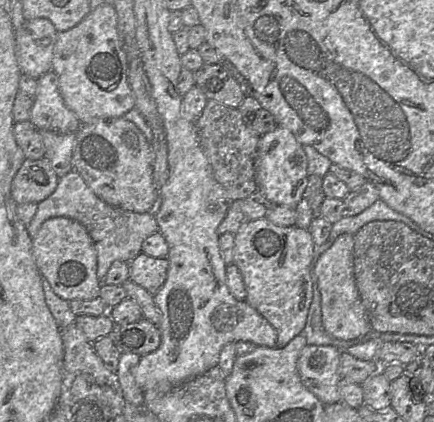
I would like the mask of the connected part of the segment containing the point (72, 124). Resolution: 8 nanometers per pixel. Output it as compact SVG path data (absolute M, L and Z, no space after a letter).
M48 71L37 79L29 121L38 130L58 134L75 134L81 127L81 122L60 95L55 72Z

